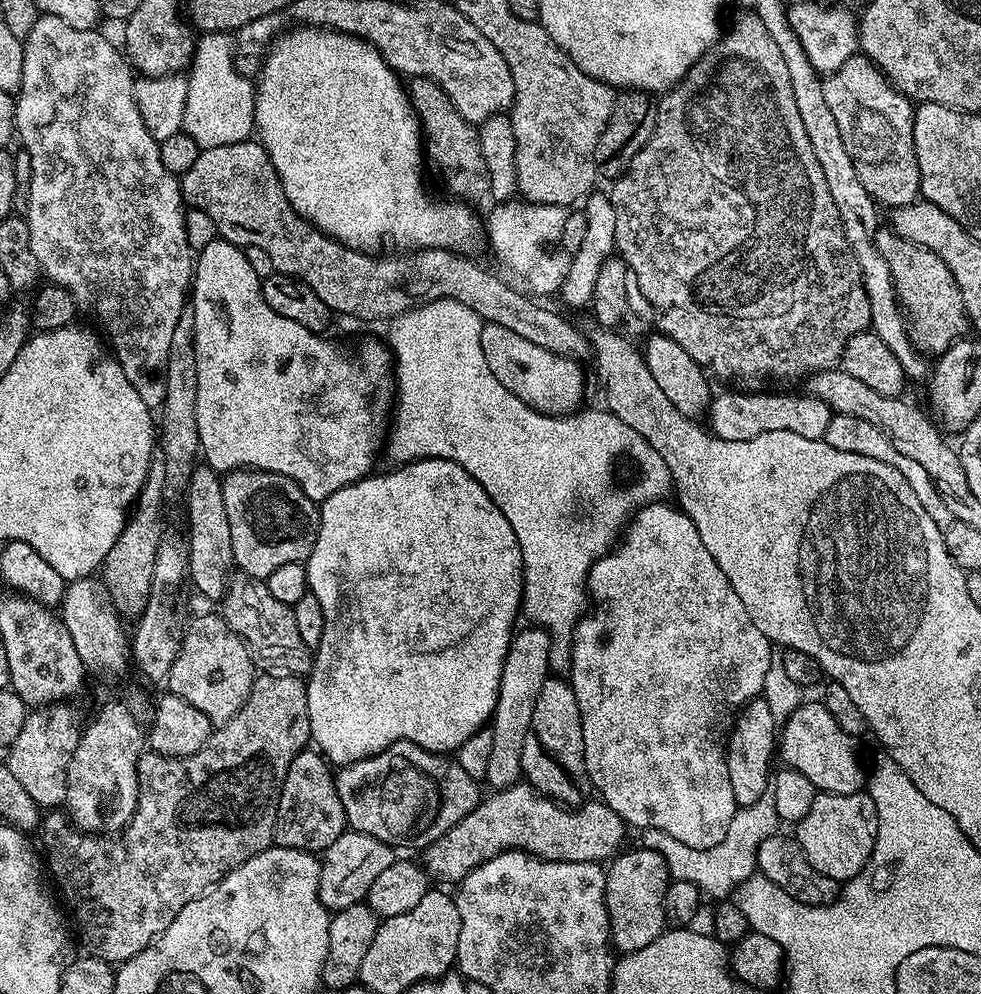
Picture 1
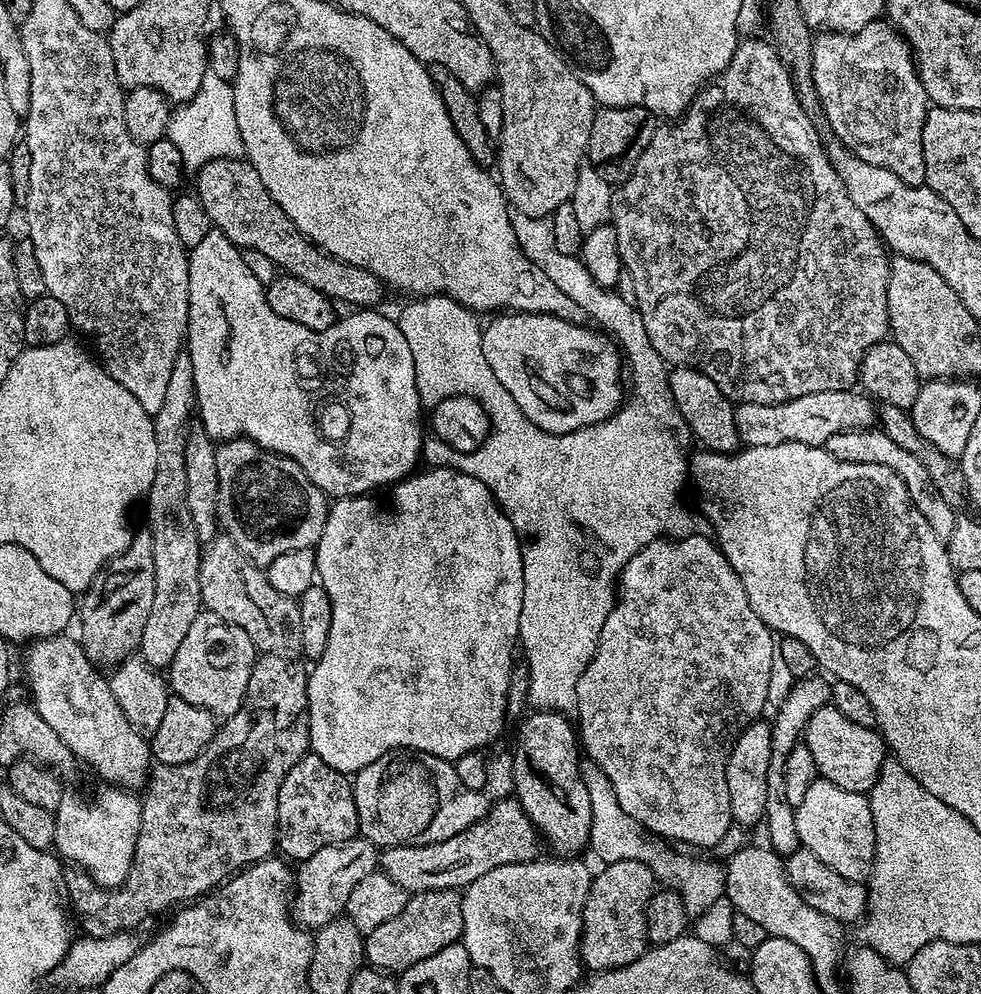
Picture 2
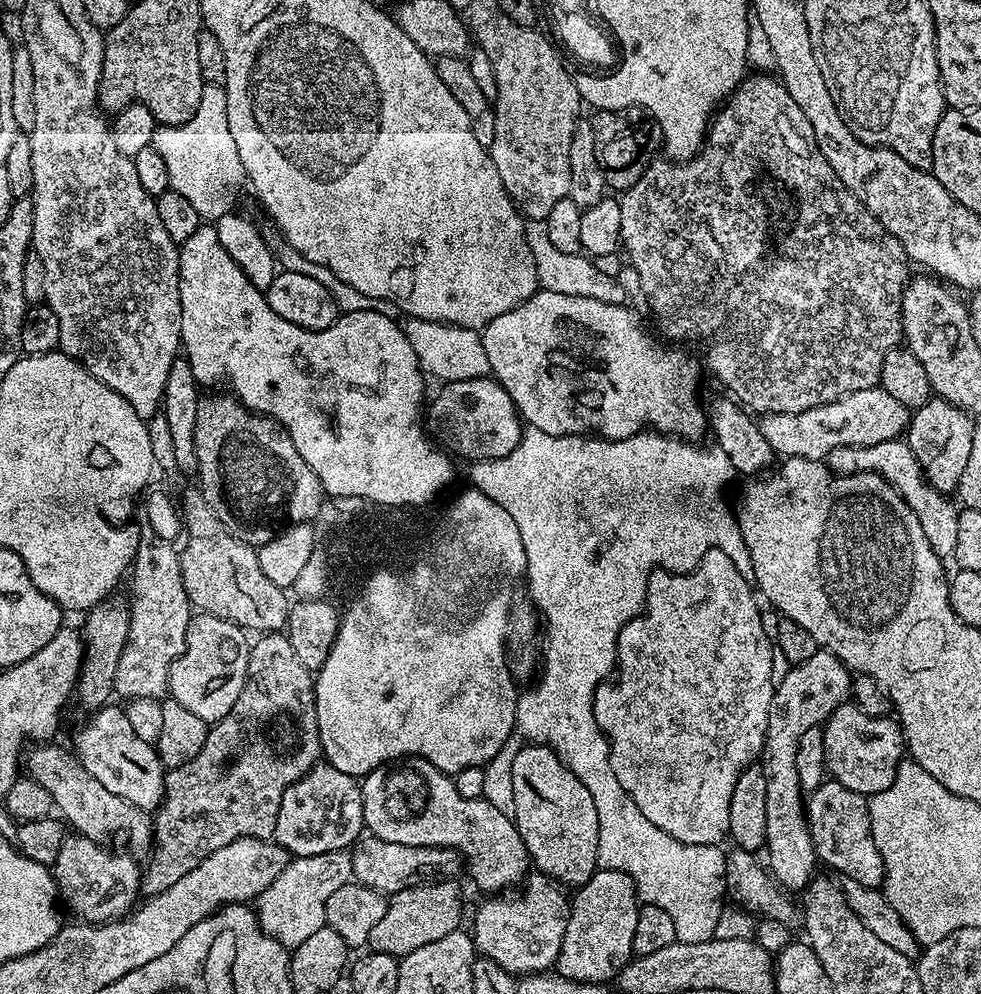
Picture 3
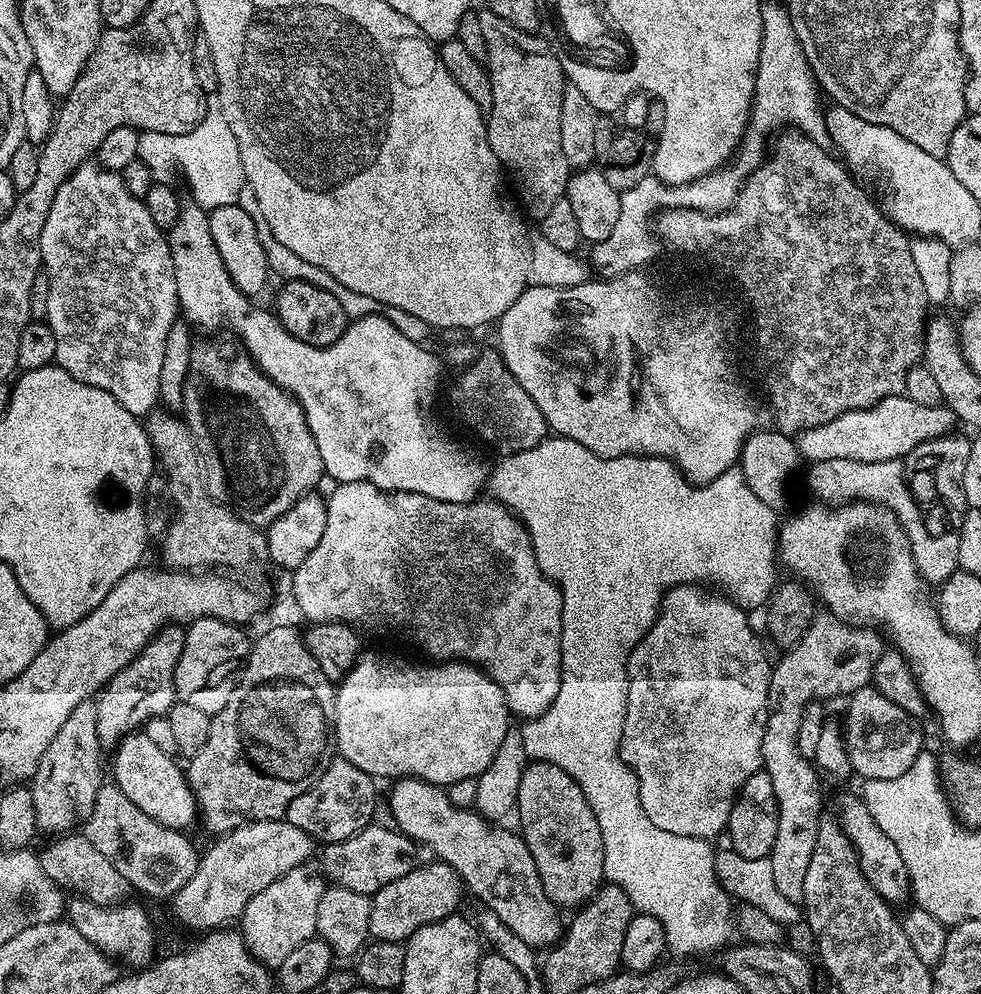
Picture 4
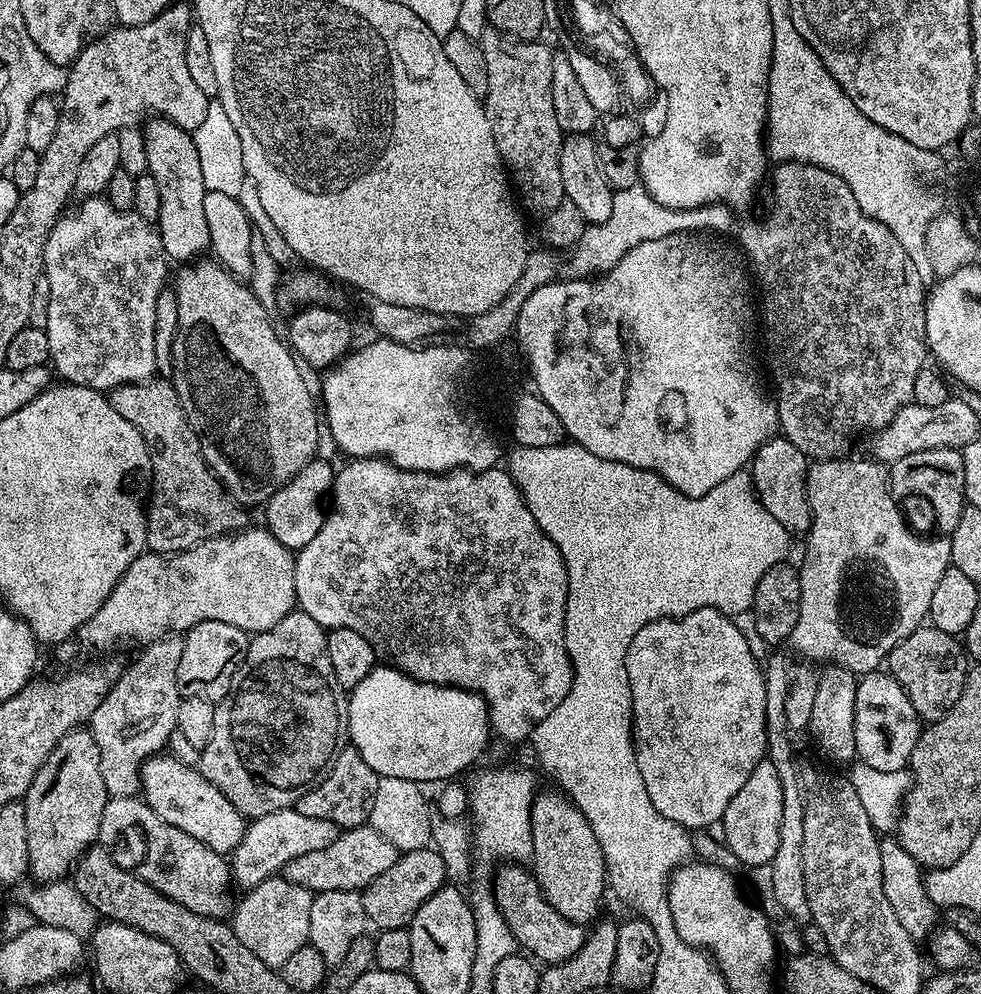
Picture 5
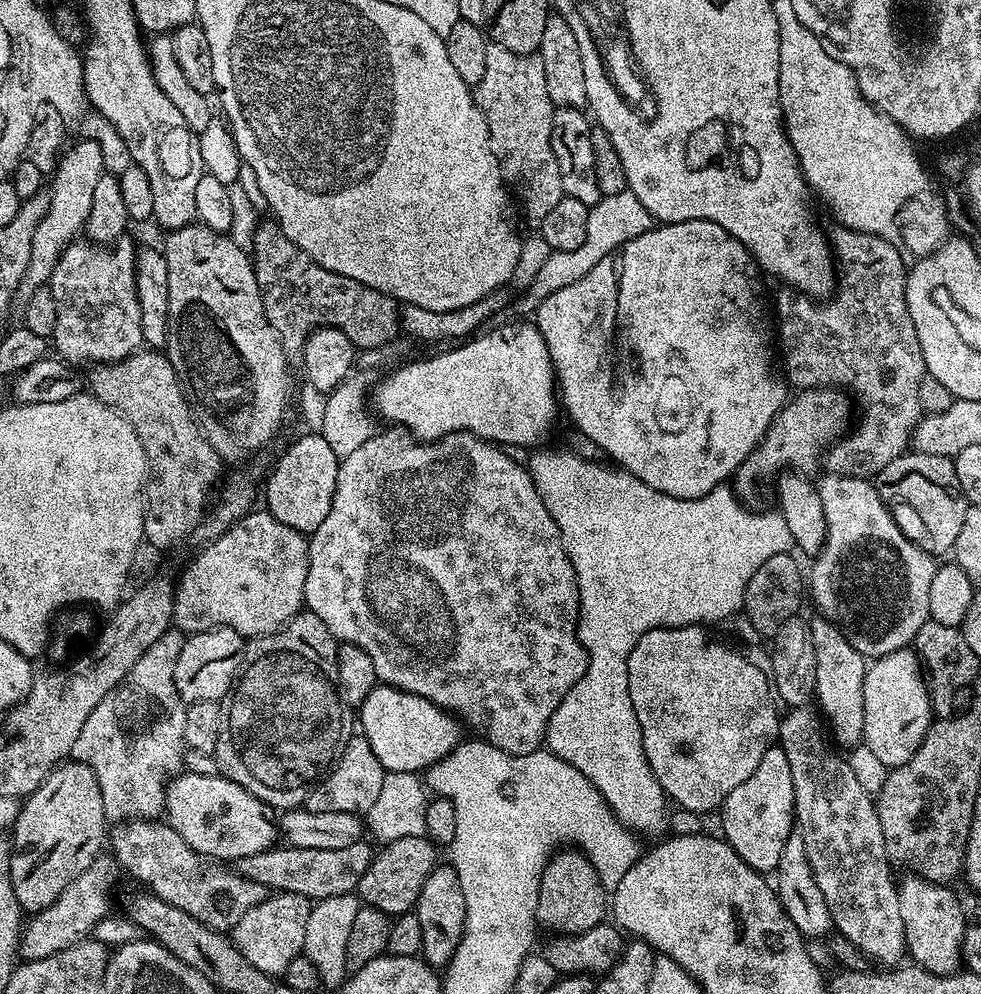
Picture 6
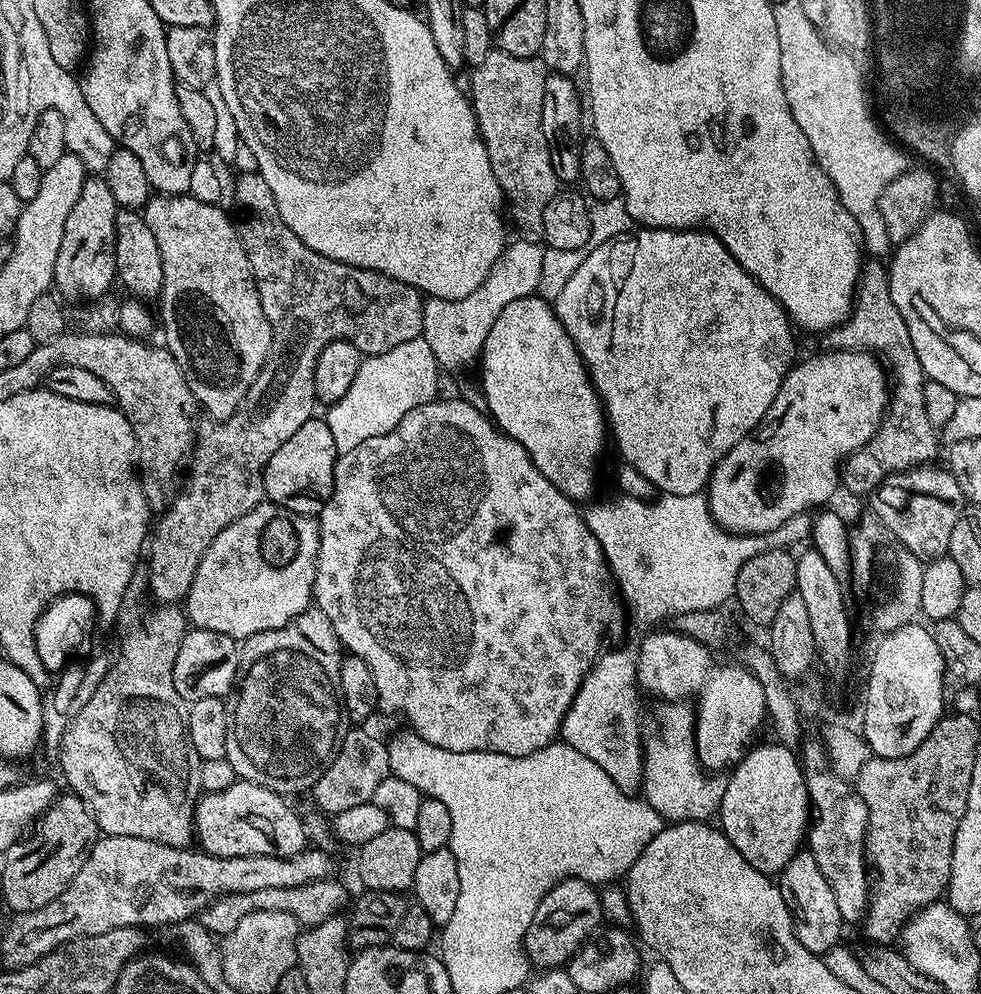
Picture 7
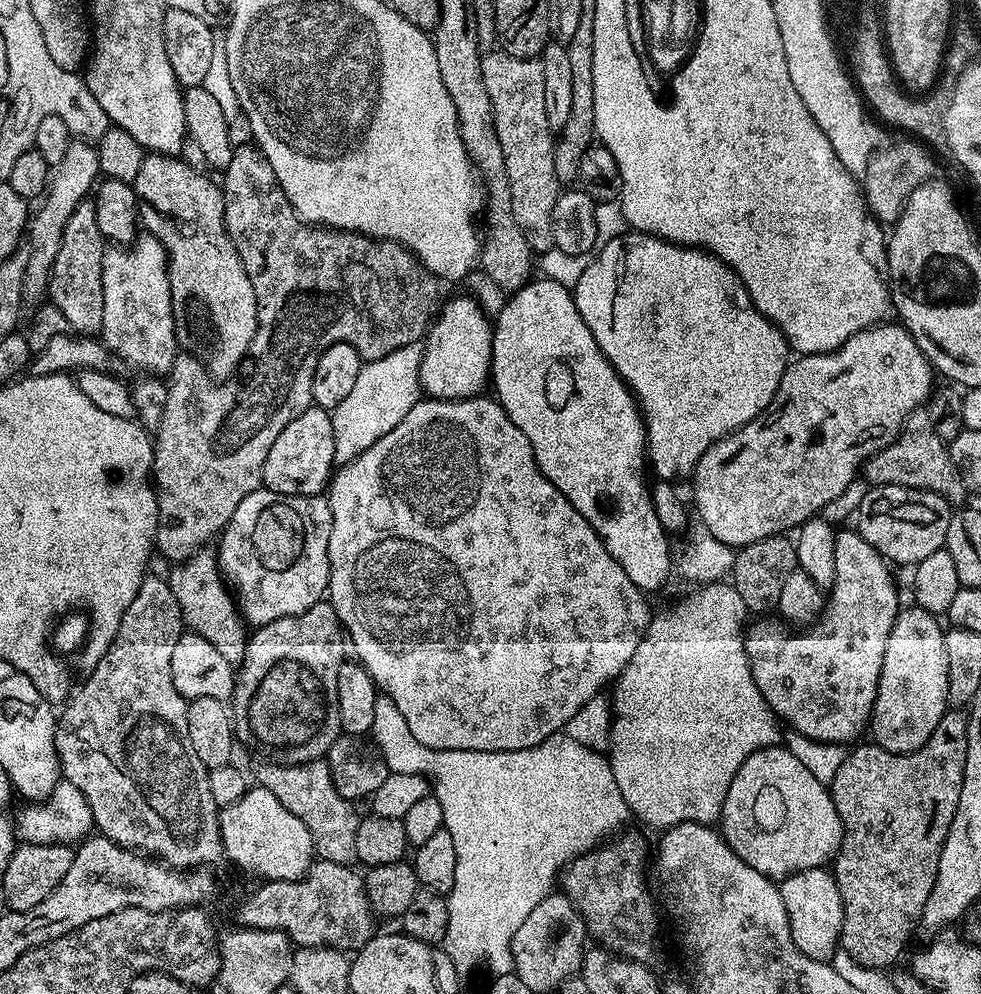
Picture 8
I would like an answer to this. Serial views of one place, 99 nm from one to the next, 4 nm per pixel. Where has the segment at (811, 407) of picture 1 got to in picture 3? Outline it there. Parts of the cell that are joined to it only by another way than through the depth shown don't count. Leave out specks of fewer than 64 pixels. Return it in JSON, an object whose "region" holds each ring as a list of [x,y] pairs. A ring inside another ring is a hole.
{"region":[[[877,386],[870,390],[854,390],[834,402],[798,414],[765,415],[759,426],[777,457],[823,461],[830,450],[838,446],[874,446],[876,442],[899,440],[905,435],[909,419],[909,408]]]}

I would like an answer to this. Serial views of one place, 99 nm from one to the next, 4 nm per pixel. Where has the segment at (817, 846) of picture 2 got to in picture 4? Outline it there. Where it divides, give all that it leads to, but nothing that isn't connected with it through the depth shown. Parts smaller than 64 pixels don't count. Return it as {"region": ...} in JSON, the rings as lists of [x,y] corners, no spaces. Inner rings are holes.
{"region":[[[844,792],[836,800],[836,808],[840,811],[838,819],[841,826],[844,827],[844,833],[848,835],[850,842],[854,846],[856,862],[860,865],[866,882],[870,882],[870,886],[874,886],[874,890],[884,900],[895,902],[895,900],[905,899],[907,901],[910,896],[910,885],[906,862],[902,862],[902,854],[898,854],[898,846],[894,846],[894,842],[890,838],[886,838],[886,834],[882,834],[882,830],[878,830],[878,822],[874,822],[874,814],[870,814],[863,795],[856,794],[856,796],[851,796],[850,793]]]}

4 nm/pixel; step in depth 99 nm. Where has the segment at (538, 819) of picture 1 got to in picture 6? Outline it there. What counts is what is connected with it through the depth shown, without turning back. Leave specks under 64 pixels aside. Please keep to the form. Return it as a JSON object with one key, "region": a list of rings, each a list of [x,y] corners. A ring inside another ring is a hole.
{"region":[[[359,840],[354,846],[342,846],[342,850],[314,850],[273,846],[258,854],[235,861],[235,871],[240,875],[266,886],[272,892],[302,894],[310,901],[334,898],[338,894],[353,894],[359,889],[362,874],[370,870],[374,848],[368,842]]]}

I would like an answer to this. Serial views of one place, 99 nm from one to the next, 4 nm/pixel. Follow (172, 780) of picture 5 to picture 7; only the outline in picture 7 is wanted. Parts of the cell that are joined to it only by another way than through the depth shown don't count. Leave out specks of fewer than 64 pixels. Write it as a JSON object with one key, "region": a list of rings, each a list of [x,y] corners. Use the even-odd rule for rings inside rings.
{"region":[[[237,779],[226,790],[201,795],[197,801],[197,831],[199,847],[212,856],[234,858],[270,854],[294,856],[309,847],[310,837],[305,821],[291,808],[289,801],[261,784]]]}

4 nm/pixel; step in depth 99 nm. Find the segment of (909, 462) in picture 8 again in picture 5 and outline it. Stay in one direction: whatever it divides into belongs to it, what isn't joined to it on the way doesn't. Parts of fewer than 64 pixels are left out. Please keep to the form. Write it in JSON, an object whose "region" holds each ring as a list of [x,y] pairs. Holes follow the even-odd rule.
{"region":[[[780,162],[780,164],[770,176],[770,184],[772,180],[772,209],[768,212],[765,220],[752,220],[749,224],[744,224],[740,228],[739,247],[742,249],[743,255],[750,261],[751,267],[754,269],[755,279],[758,281],[758,292],[764,295],[764,308],[762,304],[762,324],[765,324],[764,336],[768,339],[768,352],[772,355],[772,376],[776,379],[776,392],[774,388],[774,399],[776,401],[776,409],[780,415],[779,431],[790,442],[794,442],[794,446],[798,446],[798,450],[802,450],[802,454],[811,458],[813,461],[818,460],[834,460],[845,455],[844,452],[848,448],[848,435],[851,432],[860,432],[863,428],[872,428],[871,430],[879,430],[886,427],[894,418],[894,414],[898,414],[898,410],[902,410],[907,404],[913,403],[912,395],[914,394],[914,382],[918,378],[920,371],[926,367],[926,361],[929,359],[928,339],[926,338],[926,314],[924,313],[924,301],[926,299],[926,284],[924,288],[924,280],[920,277],[920,268],[912,261],[913,253],[906,246],[902,246],[902,242],[898,242],[898,238],[894,238],[894,234],[882,222],[878,222],[874,218],[870,218],[860,209],[858,202],[854,202],[854,194],[846,182],[842,182],[840,176],[834,175],[821,168],[815,168],[813,164],[798,164],[795,162]]]}

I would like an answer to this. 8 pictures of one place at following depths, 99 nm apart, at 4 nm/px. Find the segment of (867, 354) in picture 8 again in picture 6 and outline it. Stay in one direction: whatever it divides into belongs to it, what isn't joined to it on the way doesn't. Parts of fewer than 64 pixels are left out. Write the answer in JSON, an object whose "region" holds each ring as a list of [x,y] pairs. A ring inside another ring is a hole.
{"region":[[[825,386],[822,388],[805,388],[797,391],[785,403],[784,408],[774,419],[766,430],[766,434],[760,439],[760,444],[742,462],[742,466],[737,470],[734,477],[734,491],[740,498],[740,503],[753,509],[760,510],[764,504],[773,499],[774,485],[778,477],[785,470],[795,470],[807,473],[808,468],[817,467],[821,459],[822,450],[827,449],[828,445],[839,440],[841,436],[849,431],[850,425],[854,420],[854,404],[848,401],[849,393],[835,386]]]}

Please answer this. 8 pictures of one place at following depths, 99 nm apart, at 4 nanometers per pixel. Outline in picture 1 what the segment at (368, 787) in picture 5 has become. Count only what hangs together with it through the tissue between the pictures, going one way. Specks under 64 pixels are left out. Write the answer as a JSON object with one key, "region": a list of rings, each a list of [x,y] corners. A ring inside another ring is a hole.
{"region":[[[319,751],[299,752],[286,770],[276,807],[275,843],[313,854],[323,853],[348,828],[342,798],[338,798],[333,765]]]}

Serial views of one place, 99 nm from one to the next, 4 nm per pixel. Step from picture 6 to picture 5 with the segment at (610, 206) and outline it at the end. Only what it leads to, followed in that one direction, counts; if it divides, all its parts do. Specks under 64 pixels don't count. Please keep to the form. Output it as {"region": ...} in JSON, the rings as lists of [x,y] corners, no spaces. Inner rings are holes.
{"region":[[[642,184],[627,187],[626,190],[613,193],[613,209],[606,222],[589,224],[582,238],[573,248],[568,260],[565,275],[569,279],[589,279],[591,276],[608,272],[634,246],[642,242],[668,237],[678,232],[709,232],[724,234],[732,226],[733,209],[727,204],[707,204],[704,207],[668,208],[658,203]]]}

